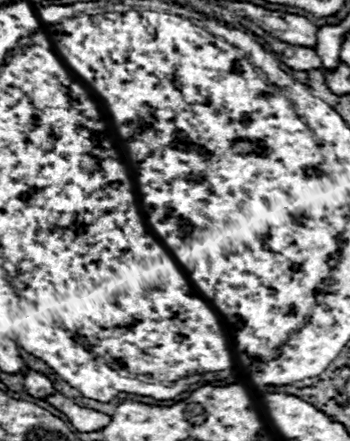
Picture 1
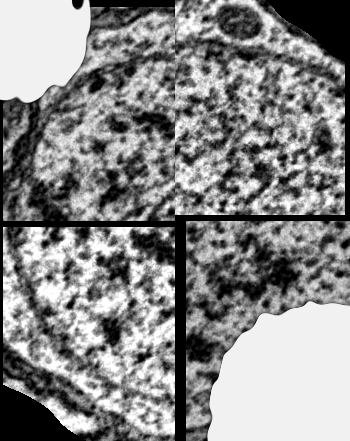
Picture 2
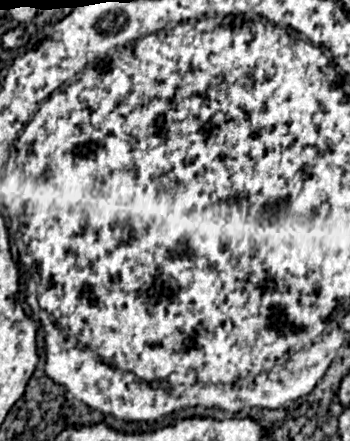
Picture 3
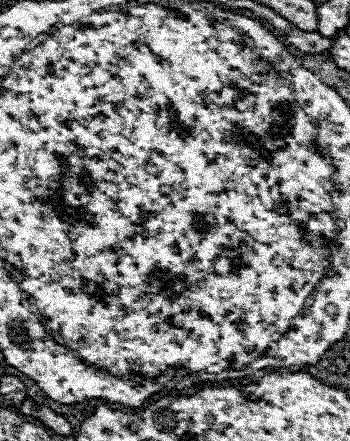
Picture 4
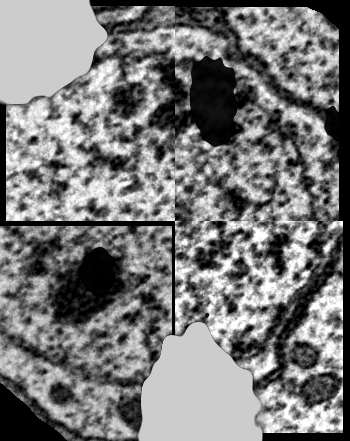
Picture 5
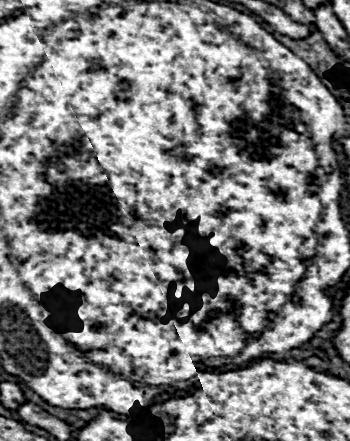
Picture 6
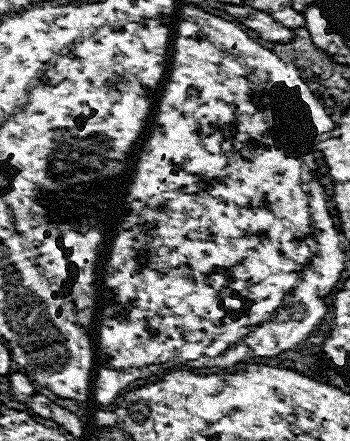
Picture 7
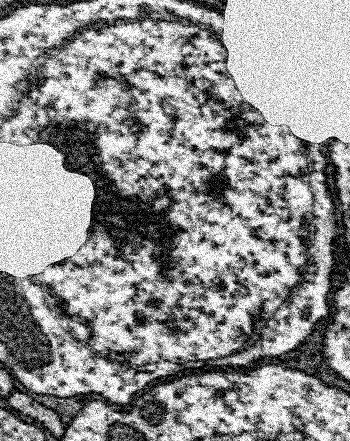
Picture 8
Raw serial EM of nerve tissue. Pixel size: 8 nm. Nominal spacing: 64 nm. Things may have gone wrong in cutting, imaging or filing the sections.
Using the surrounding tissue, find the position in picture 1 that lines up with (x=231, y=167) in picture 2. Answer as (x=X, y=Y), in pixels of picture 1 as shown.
(x=112, y=189)

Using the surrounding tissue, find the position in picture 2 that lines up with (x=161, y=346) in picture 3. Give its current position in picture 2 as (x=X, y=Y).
(x=84, y=311)

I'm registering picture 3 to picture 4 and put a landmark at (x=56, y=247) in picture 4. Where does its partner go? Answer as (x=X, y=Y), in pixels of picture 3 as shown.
(x=133, y=102)

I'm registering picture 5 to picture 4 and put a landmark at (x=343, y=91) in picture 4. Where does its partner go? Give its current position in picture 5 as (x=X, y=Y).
(x=182, y=16)

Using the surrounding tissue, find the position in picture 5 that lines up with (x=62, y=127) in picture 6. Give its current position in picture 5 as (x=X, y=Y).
(x=16, y=243)

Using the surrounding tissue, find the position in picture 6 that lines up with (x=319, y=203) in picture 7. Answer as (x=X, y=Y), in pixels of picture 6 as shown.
(x=326, y=196)

